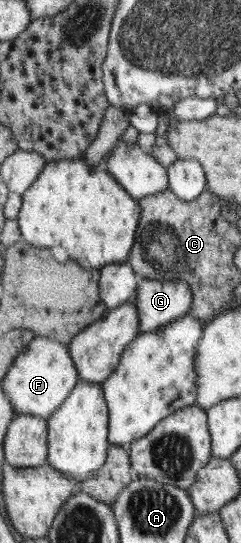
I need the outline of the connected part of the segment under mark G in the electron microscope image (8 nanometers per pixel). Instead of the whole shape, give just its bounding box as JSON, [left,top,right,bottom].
[134,279,192,333]

